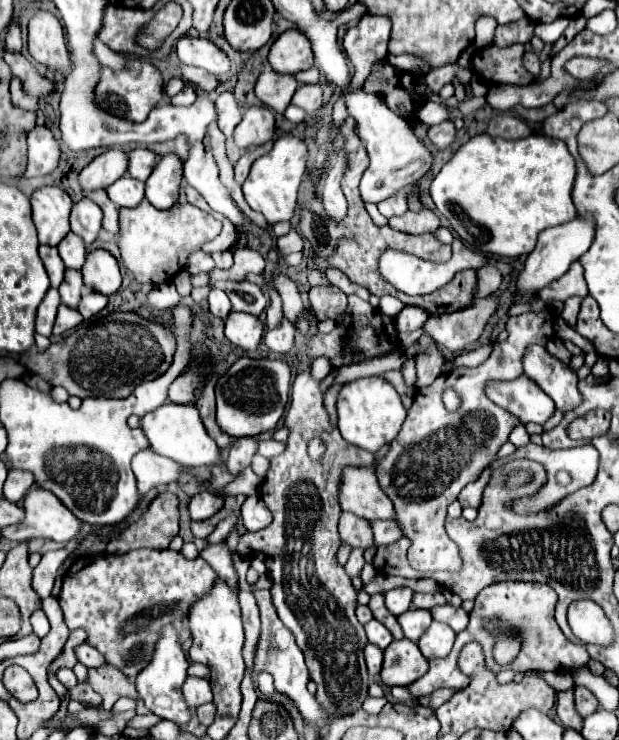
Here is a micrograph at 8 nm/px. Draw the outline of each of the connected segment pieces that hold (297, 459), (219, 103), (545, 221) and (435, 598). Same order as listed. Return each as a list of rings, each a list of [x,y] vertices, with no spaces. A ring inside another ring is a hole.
[[[310,370],[296,376],[286,414],[286,426],[290,428],[288,448],[284,454],[270,460],[270,470],[260,486],[260,496],[274,514],[274,520],[260,532],[244,532],[236,550],[248,558],[260,558],[268,566],[268,574],[274,582],[270,592],[276,612],[304,652],[310,678],[318,686],[316,700],[330,716],[344,716],[360,710],[368,696],[368,672],[364,662],[364,646],[368,640],[364,626],[354,614],[356,590],[336,560],[336,550],[342,544],[338,536],[338,486],[340,472],[346,464],[364,462],[370,466],[374,454],[348,444],[338,428],[330,426],[322,398],[324,394],[310,376]],[[312,438],[320,438],[326,444],[320,462],[308,458],[308,442]]]
[[[222,92],[216,100],[216,108],[218,108],[218,126],[220,130],[224,132],[226,138],[232,138],[232,132],[234,132],[234,126],[240,122],[242,118],[242,110],[240,106],[236,104],[232,92]]]
[[[478,134],[460,146],[450,162],[444,164],[430,186],[430,194],[436,208],[450,220],[452,228],[468,248],[498,256],[520,256],[534,250],[536,238],[542,230],[576,218],[576,208],[572,204],[574,178],[576,164],[562,140],[546,138],[540,134],[532,134],[520,140],[504,140]]]
[[[414,594],[414,598],[412,598],[412,606],[414,608],[426,608],[426,610],[430,610],[430,608],[434,608],[436,604],[444,604],[444,596],[442,594]]]

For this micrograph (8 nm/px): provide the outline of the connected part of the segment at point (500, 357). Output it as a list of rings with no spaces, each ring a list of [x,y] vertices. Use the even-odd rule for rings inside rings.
[[[544,310],[540,314],[528,312],[528,314],[520,314],[520,316],[510,316],[506,326],[508,326],[508,338],[504,342],[492,344],[492,354],[488,356],[486,362],[482,362],[476,368],[456,368],[450,374],[440,374],[430,386],[420,388],[416,392],[414,404],[408,412],[408,418],[406,418],[400,434],[396,436],[396,442],[390,444],[390,452],[376,468],[376,472],[380,476],[380,488],[386,492],[386,496],[394,504],[394,510],[398,512],[398,526],[402,526],[404,536],[412,542],[412,546],[408,550],[408,560],[414,570],[420,570],[420,572],[438,572],[438,570],[458,572],[460,570],[462,560],[458,556],[458,548],[454,546],[454,542],[448,538],[448,534],[444,530],[446,506],[456,500],[456,496],[468,482],[480,478],[482,470],[494,462],[500,446],[504,442],[508,442],[508,434],[512,432],[512,428],[520,424],[520,420],[516,416],[512,416],[510,412],[506,412],[504,408],[496,406],[494,402],[490,402],[486,398],[484,384],[486,384],[486,380],[490,380],[490,374],[522,374],[522,354],[524,354],[526,346],[530,346],[530,344],[546,346],[546,342],[554,334],[552,314],[548,310]],[[446,388],[452,388],[462,400],[462,404],[456,412],[448,412],[442,404],[442,394]]]

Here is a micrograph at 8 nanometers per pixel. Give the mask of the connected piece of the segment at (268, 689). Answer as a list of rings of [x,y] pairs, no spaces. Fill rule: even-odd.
[[[260,672],[258,674],[258,690],[262,696],[270,698],[274,692],[274,684],[272,684],[272,676],[268,672]]]

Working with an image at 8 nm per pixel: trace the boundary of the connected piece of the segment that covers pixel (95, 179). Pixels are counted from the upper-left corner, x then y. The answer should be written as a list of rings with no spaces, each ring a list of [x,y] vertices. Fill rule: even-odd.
[[[112,148],[96,156],[78,176],[82,190],[108,188],[112,182],[122,178],[128,170],[128,154]]]

